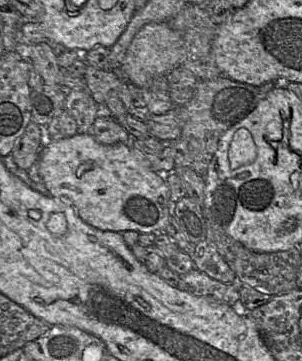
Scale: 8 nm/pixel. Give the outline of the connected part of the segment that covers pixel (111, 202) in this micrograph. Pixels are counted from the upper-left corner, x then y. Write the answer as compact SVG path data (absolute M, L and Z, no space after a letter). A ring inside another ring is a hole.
M77 133L44 145L39 153L39 162L43 184L51 195L70 199L79 217L90 226L119 233L164 233L172 216L172 205L175 205L170 200L166 175L154 171L150 162L135 151L131 144L105 145L98 142L91 133Z

